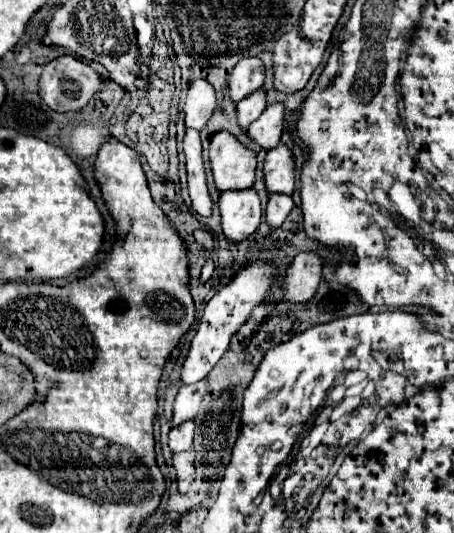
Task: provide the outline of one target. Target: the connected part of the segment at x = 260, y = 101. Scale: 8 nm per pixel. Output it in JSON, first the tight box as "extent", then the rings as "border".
{"extent":[236,90,266,130],"border":[[[256,90],[252,98],[244,98],[244,102],[238,102],[236,120],[240,130],[248,130],[248,126],[260,118],[264,108],[266,108],[266,94],[262,90]]]}

